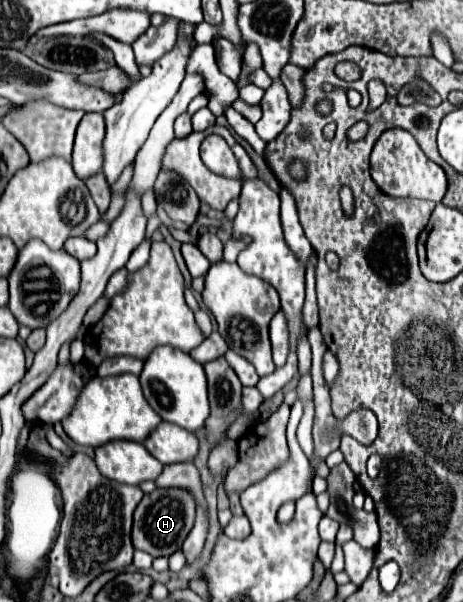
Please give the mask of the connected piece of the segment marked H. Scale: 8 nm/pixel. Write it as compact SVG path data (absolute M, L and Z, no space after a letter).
M156 489L150 495L144 495L140 505L134 511L132 525L132 543L134 549L146 551L152 557L170 557L178 549L182 549L184 539L194 527L194 499L186 495L182 489Z

